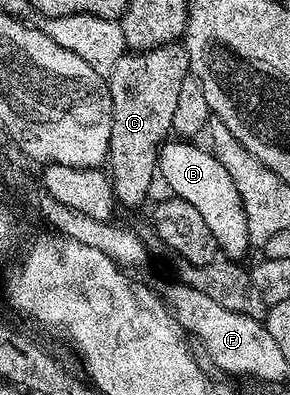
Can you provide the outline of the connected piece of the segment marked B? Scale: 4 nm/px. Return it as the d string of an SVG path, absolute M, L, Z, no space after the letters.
M172 139L167 140L165 144L159 148L158 151L158 163L156 166L157 172L160 174L161 180L162 177L166 180L166 185L171 194L175 197L179 197L180 199L184 199L188 203L192 203L192 207L196 207L196 211L200 211L200 215L204 219L204 223L208 223L208 231L212 231L212 235L216 239L216 243L218 244L218 248L220 250L221 256L226 259L242 259L242 256L245 255L246 252L252 249L250 240L248 239L248 225L247 219L244 215L244 203L240 203L240 191L236 191L236 183L232 183L232 175L228 175L228 171L224 171L224 167L220 167L220 163L215 159L213 152L209 148L203 147L201 149L200 146L194 145L198 143L191 143L186 139Z

